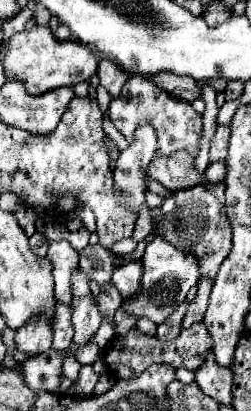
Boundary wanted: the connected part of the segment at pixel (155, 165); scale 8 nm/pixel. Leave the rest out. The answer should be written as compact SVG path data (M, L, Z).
M186 151L172 153L172 157L154 157L146 171L150 179L156 179L172 191L188 189L204 181L204 177L194 169L194 157Z

